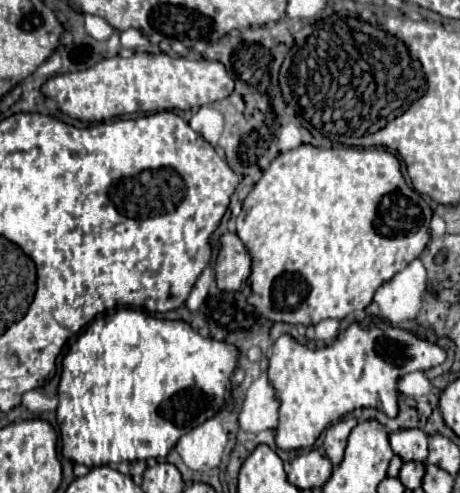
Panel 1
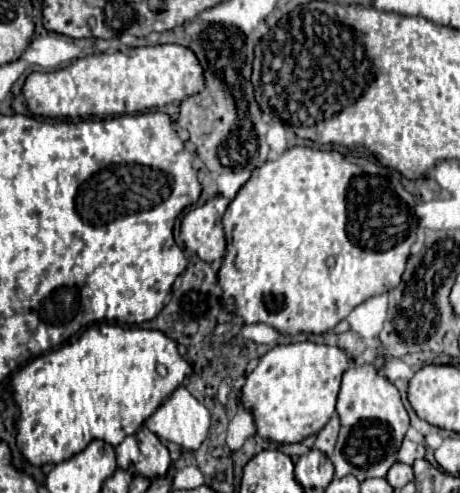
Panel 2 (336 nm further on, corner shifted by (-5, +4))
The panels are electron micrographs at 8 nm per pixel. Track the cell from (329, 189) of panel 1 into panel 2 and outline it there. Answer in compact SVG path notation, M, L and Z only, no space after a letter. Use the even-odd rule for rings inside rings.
M309 146L289 148L277 160L265 162L263 166L255 168L251 178L241 186L241 190L237 192L237 196L233 198L233 202L227 206L227 210L223 214L227 250L225 250L221 268L217 272L217 280L223 290L223 298L229 298L229 296L235 298L235 314L243 320L243 324L259 324L261 322L283 334L299 334L299 332L327 334L341 320L345 320L355 306L363 304L371 296L393 290L401 282L401 274L405 270L409 248L415 242L415 220L413 220L415 212L413 212L413 208L415 208L413 194L409 194L401 186L399 174L389 168L377 166L375 162L369 162L365 158L349 160L335 150L317 150L317 148L309 148ZM369 192L377 192L373 204L367 204Z

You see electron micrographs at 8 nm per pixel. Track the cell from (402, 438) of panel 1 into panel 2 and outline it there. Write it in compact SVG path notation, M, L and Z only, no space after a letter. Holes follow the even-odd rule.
M403 440L401 448L399 448L399 454L397 454L397 462L403 462L403 464L413 464L417 458L423 458L425 456L425 448L421 444L415 444L411 440Z

